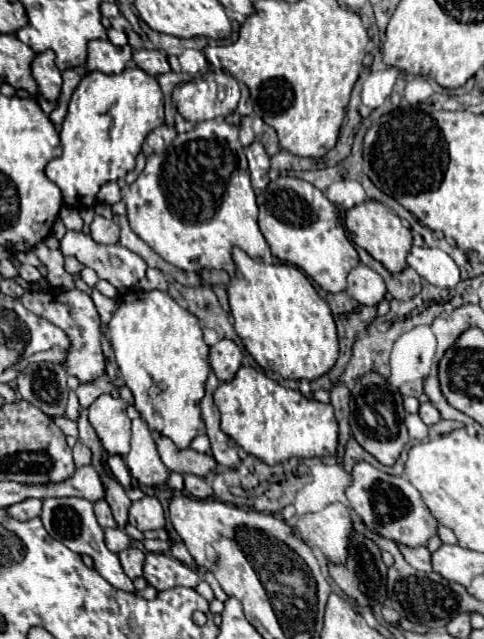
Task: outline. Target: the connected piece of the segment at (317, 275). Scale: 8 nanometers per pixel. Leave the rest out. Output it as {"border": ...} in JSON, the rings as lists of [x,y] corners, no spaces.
{"border":[[[279,177],[257,195],[259,229],[271,247],[271,253],[299,267],[309,279],[331,293],[347,289],[347,275],[359,265],[359,255],[339,225],[337,209],[319,189],[295,177]]]}

